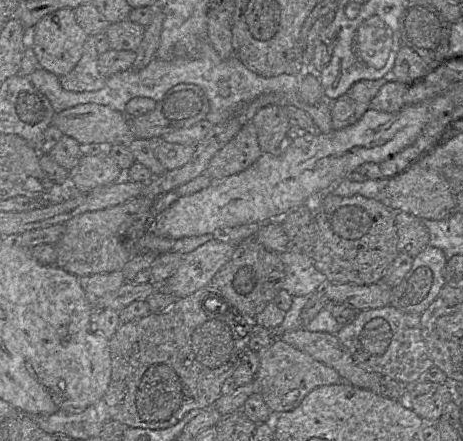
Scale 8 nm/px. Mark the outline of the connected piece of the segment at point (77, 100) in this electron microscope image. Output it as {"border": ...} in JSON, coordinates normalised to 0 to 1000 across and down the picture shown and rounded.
{"border":[[[449,86],[436,88],[410,129],[382,129],[367,138],[333,132],[313,154],[289,161],[285,156],[255,163],[229,179],[229,188],[214,206],[156,209],[136,202],[130,175],[86,152],[73,161],[69,177],[58,181],[110,231],[121,256],[184,234],[205,234],[233,240],[251,252],[268,254],[272,236],[292,220],[317,220],[343,229],[378,193],[389,188],[421,190],[447,215],[454,249],[445,270],[471,283],[508,263],[525,238],[555,220],[581,213],[613,213],[622,234],[657,249],[676,270],[683,288],[695,302],[719,295],[715,243],[708,227],[695,227],[680,238],[665,238],[644,222],[648,177],[652,168],[605,168],[568,175],[540,161],[518,134],[505,125],[495,134],[479,134],[464,116]]]}

